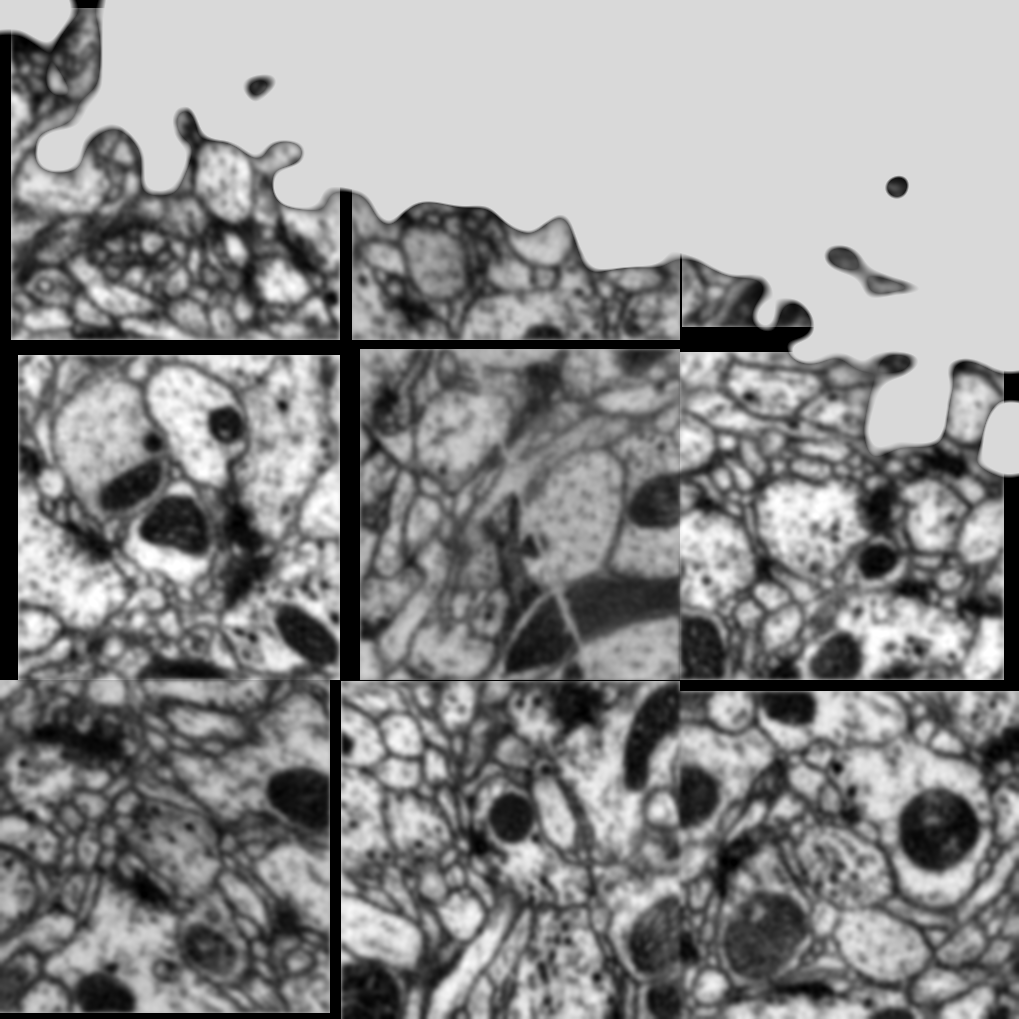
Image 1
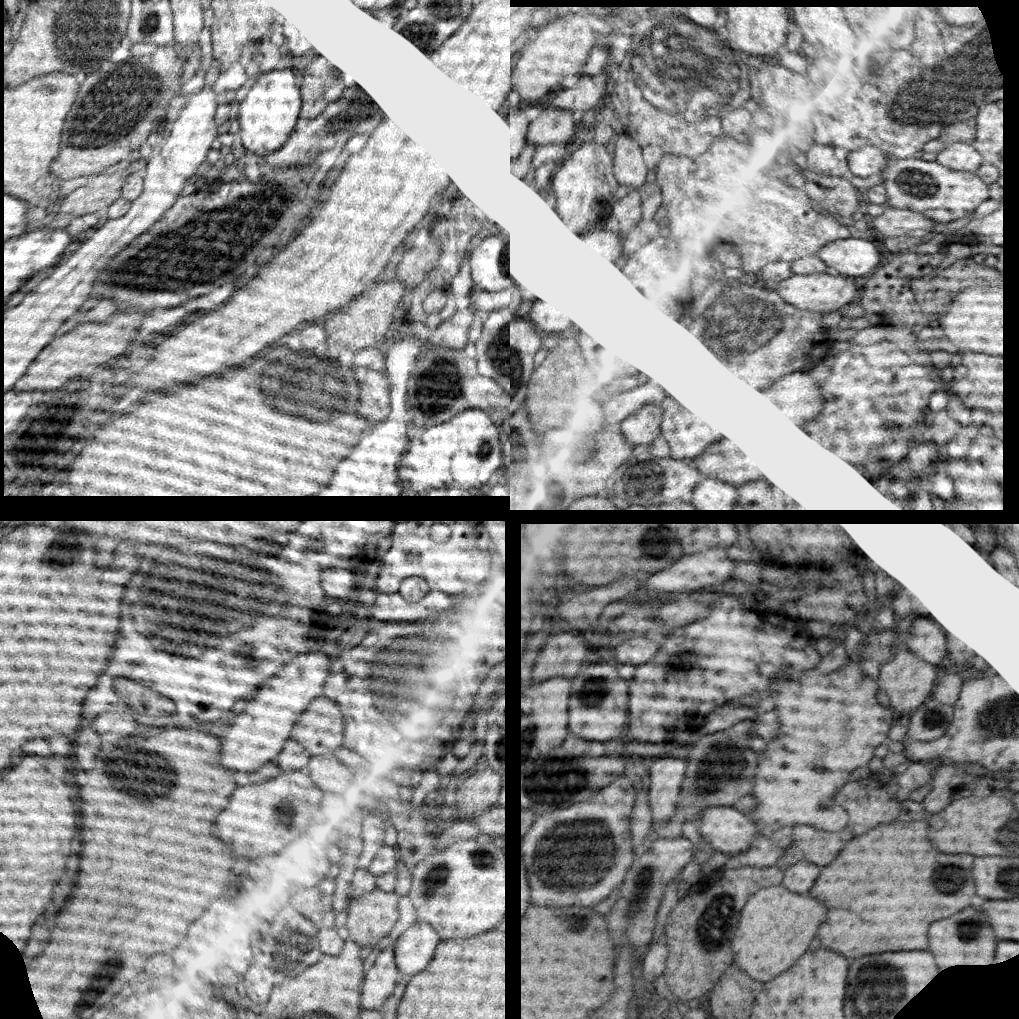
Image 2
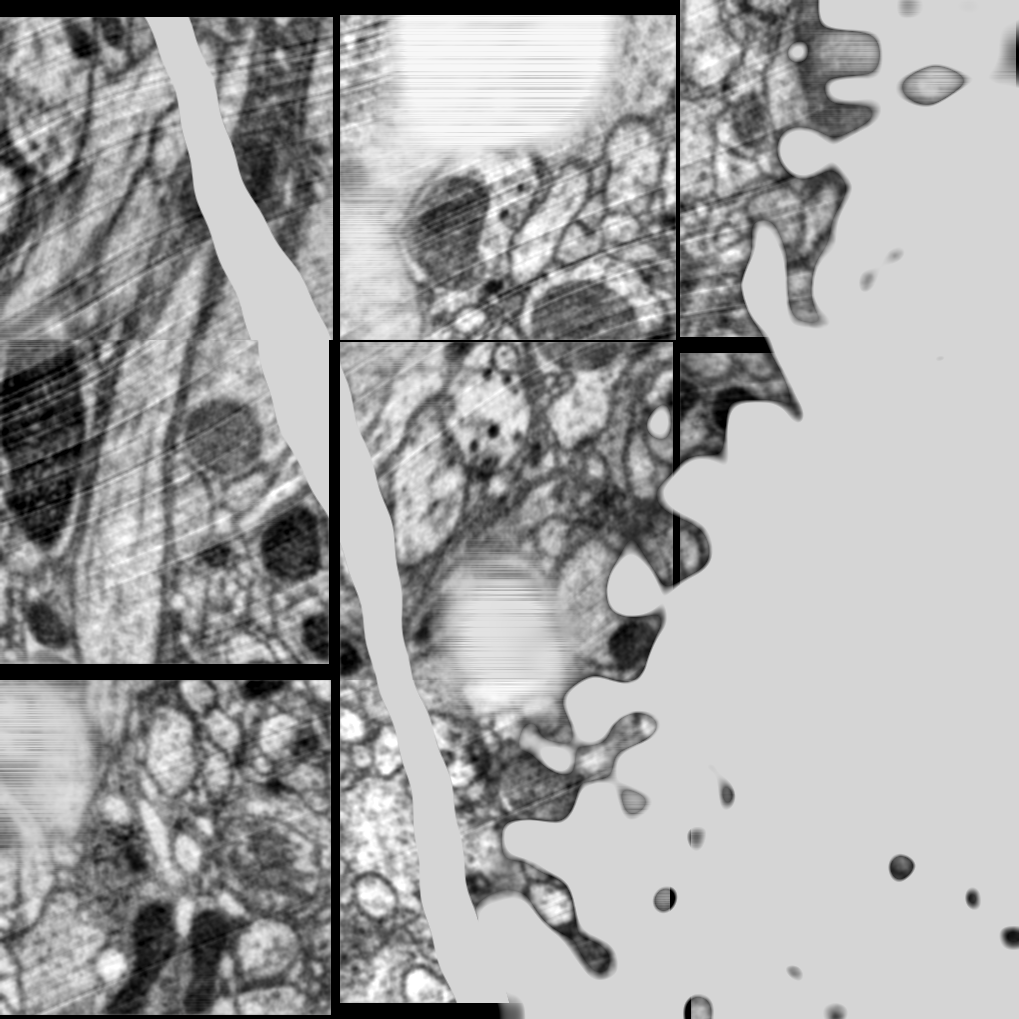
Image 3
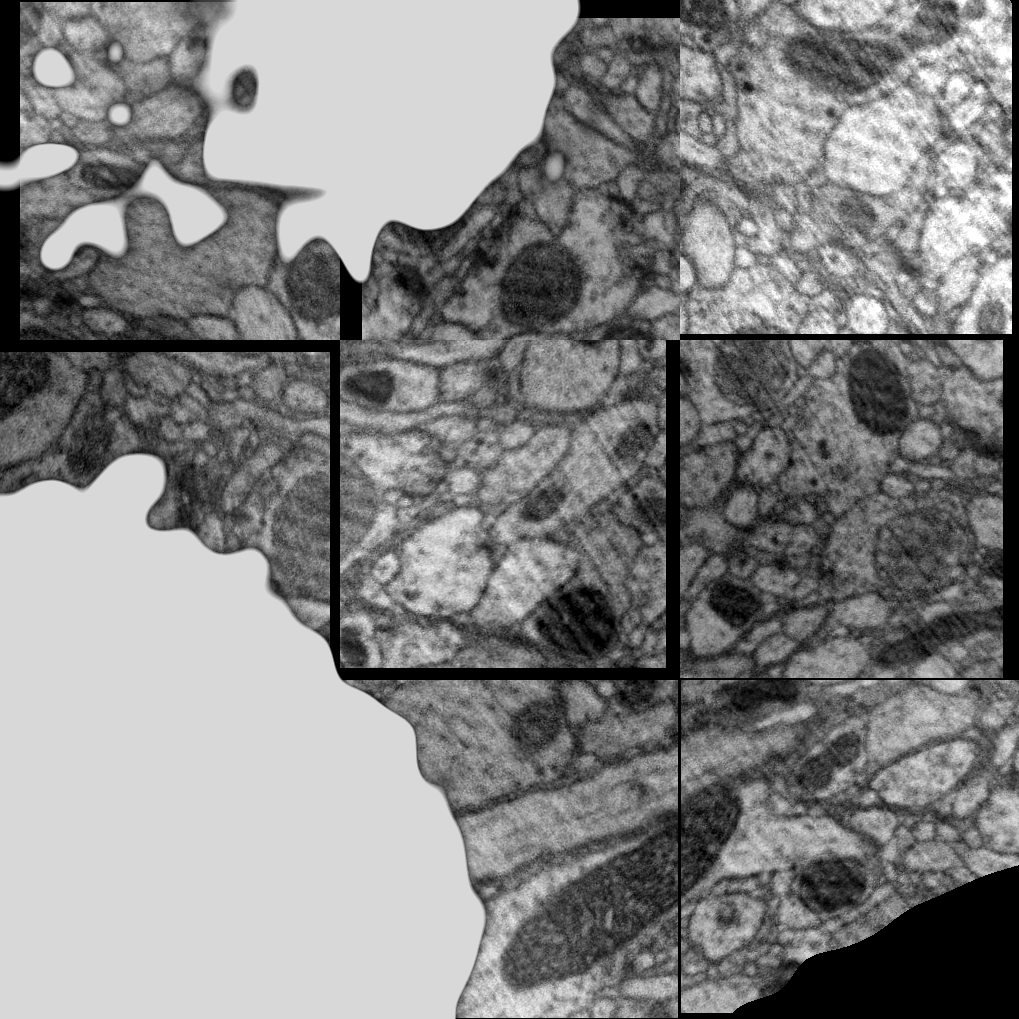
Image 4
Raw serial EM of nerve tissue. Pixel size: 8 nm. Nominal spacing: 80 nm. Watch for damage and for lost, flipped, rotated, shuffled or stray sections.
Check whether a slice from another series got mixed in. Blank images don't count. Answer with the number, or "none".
1

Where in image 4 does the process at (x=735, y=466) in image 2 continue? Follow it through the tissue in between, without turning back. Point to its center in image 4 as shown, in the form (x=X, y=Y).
(x=708, y=243)

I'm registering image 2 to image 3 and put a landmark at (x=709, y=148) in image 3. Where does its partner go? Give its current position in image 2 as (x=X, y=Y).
(x=295, y=889)

